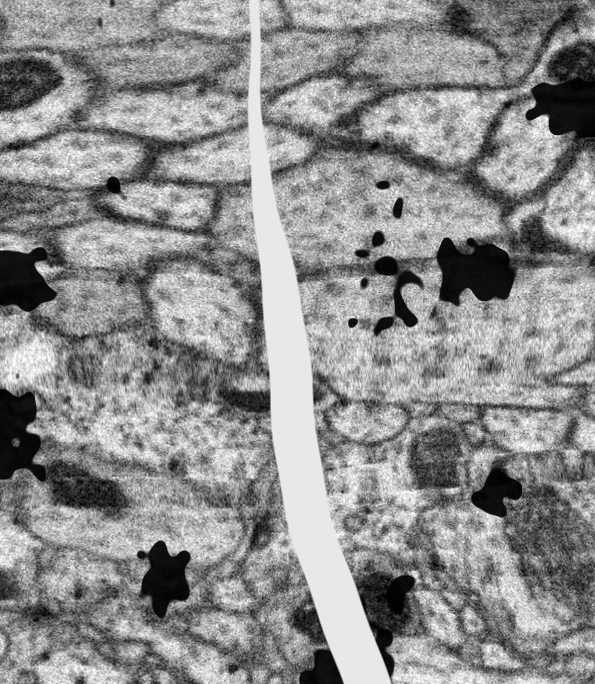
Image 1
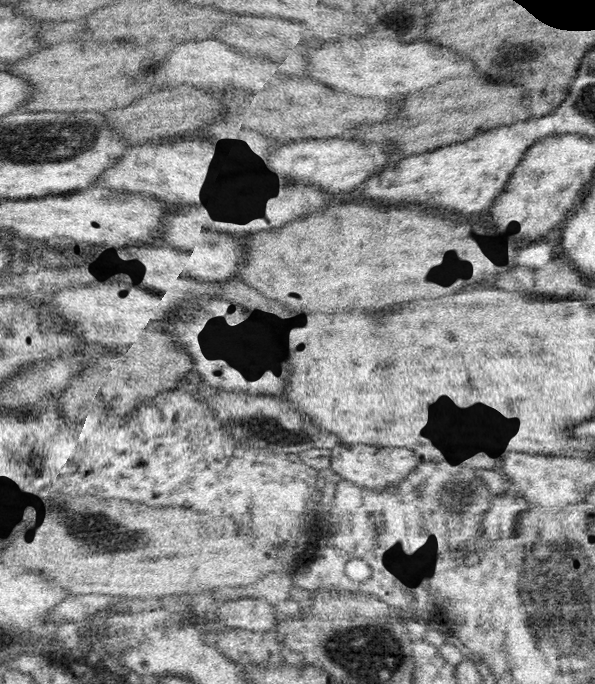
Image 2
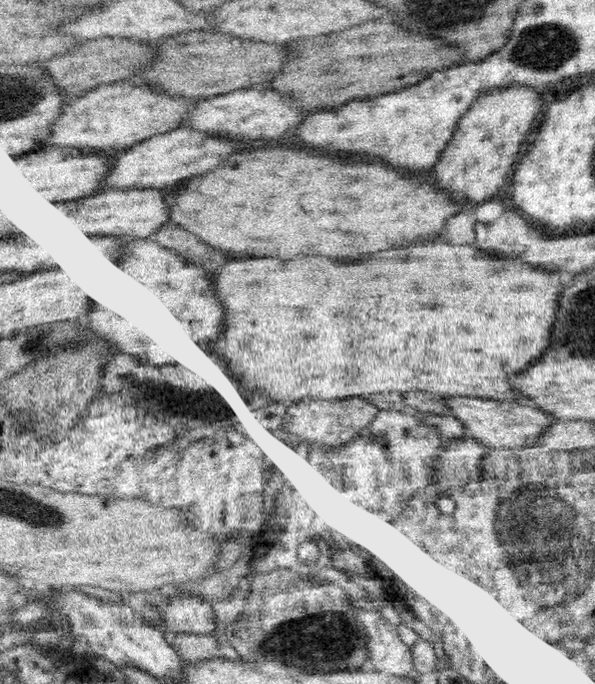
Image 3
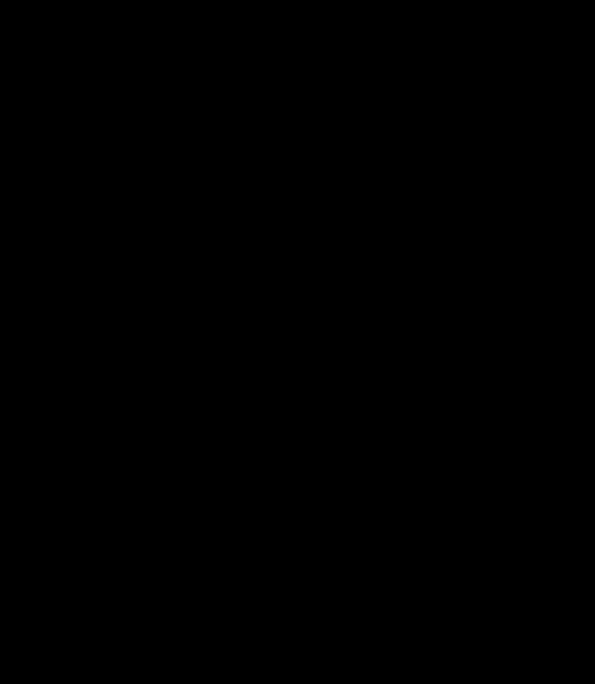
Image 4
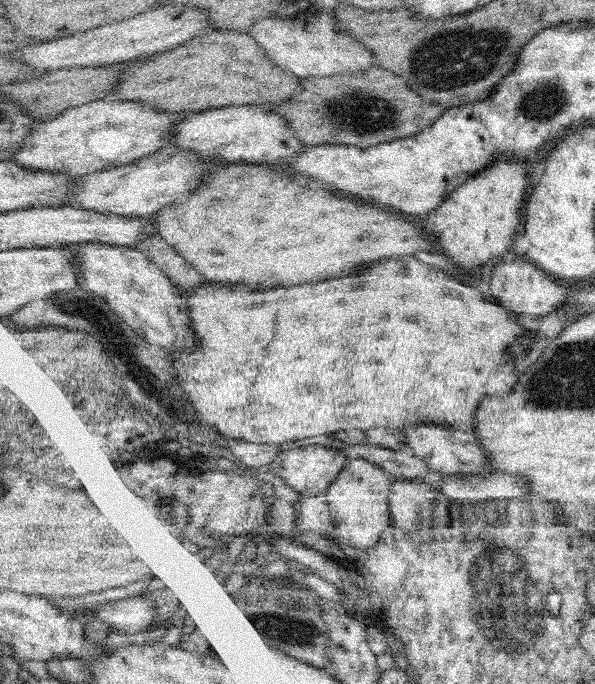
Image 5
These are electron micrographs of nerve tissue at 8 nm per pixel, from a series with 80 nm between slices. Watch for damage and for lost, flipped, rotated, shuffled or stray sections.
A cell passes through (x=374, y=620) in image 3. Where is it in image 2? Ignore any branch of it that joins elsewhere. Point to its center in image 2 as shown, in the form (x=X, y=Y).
(x=435, y=676)

